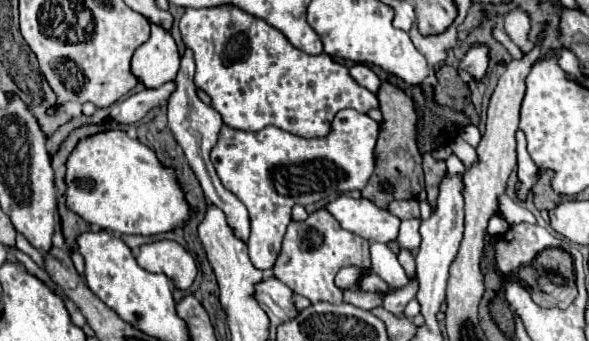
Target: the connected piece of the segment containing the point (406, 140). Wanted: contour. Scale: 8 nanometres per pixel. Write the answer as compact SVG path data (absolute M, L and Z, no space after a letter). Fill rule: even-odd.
M386 81L378 91L378 101L380 101L380 111L384 115L384 123L376 145L376 169L370 183L362 191L362 197L386 209L392 199L416 199L418 193L424 189L424 173L422 173L420 151L416 145L418 115L414 111L414 101L402 89ZM410 131L412 131L412 139L410 139Z

